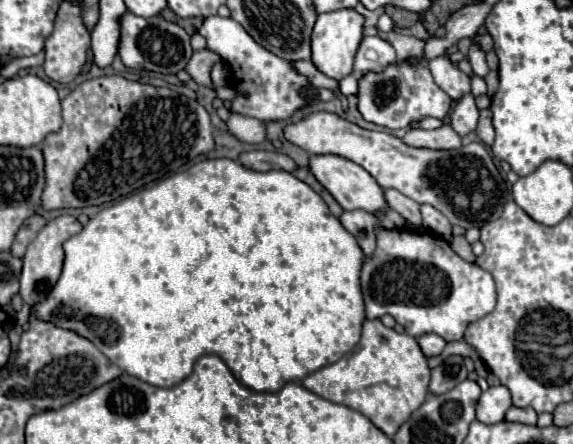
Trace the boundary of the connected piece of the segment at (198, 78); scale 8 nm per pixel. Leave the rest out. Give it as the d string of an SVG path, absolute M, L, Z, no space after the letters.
M200 50L200 52L194 52L192 54L192 60L188 60L186 64L186 72L190 74L190 78L196 82L196 84L202 84L202 86L212 86L212 80L210 80L210 70L214 64L220 62L220 56L214 54L212 50Z

